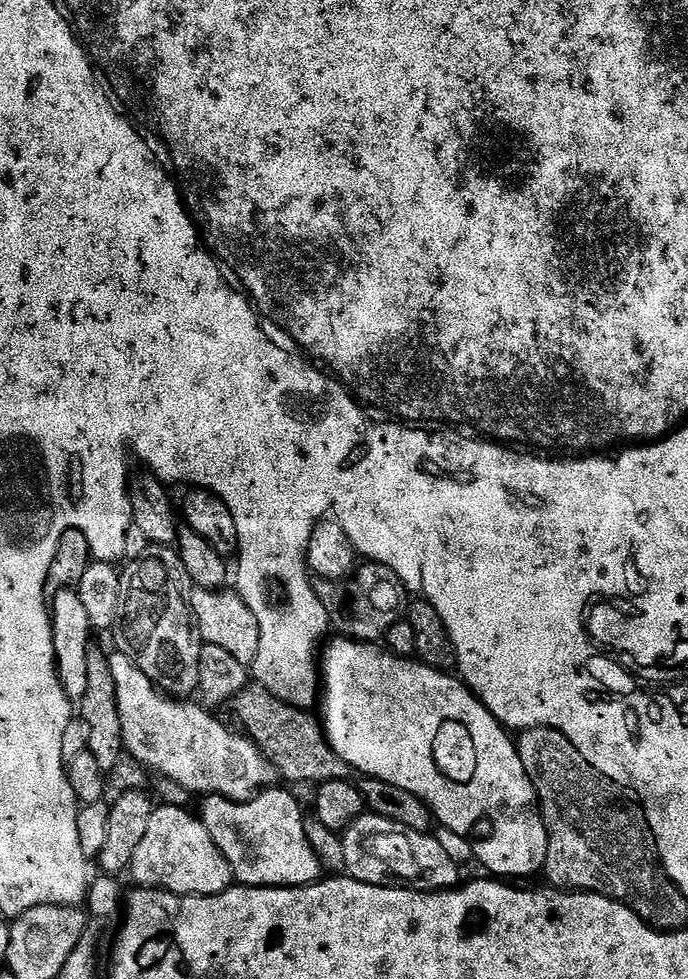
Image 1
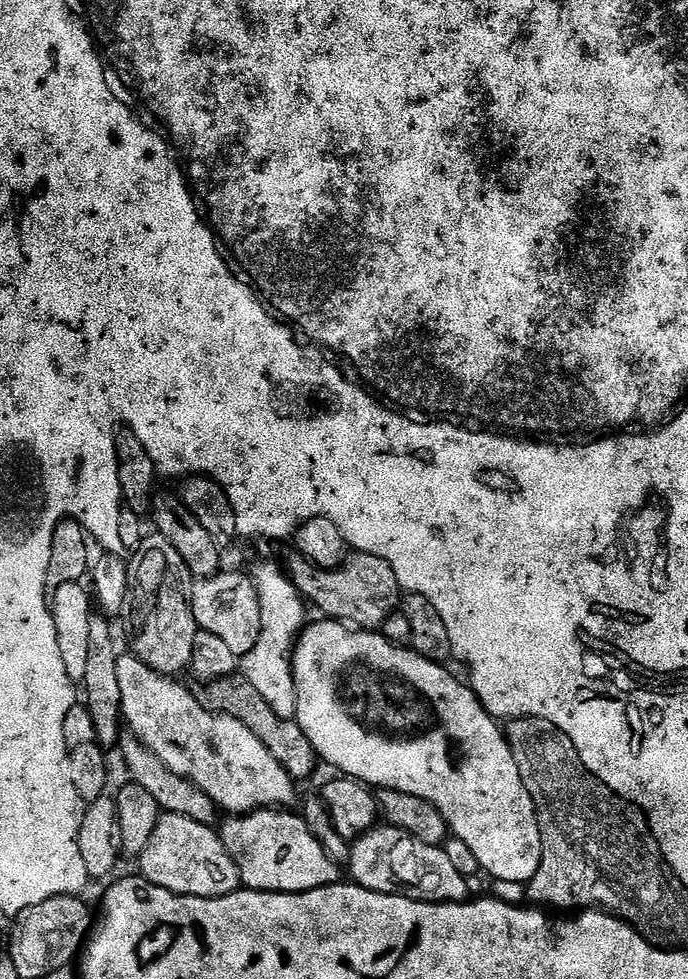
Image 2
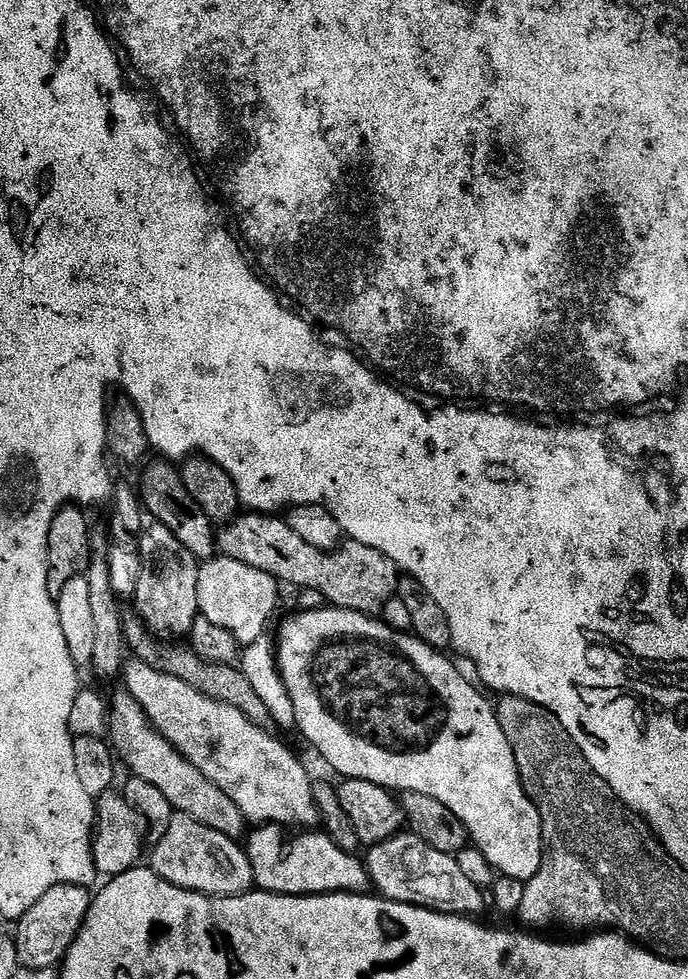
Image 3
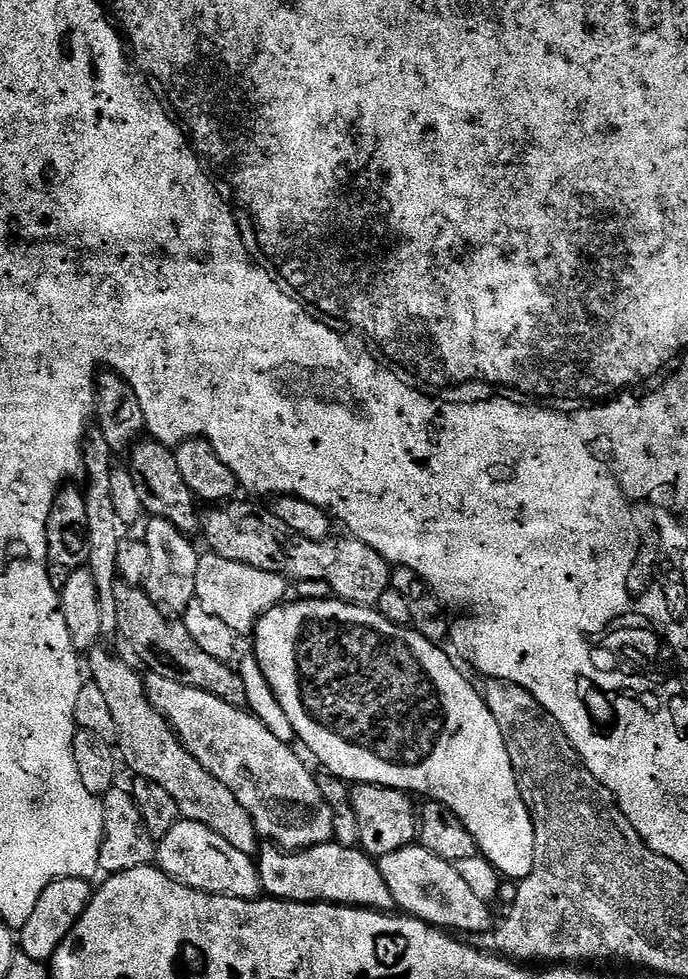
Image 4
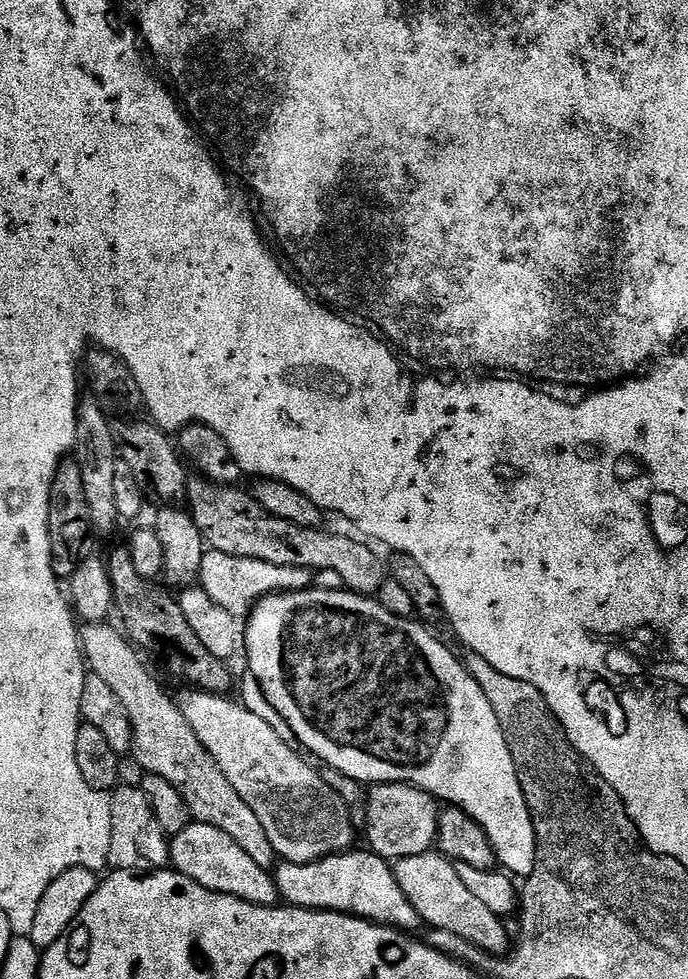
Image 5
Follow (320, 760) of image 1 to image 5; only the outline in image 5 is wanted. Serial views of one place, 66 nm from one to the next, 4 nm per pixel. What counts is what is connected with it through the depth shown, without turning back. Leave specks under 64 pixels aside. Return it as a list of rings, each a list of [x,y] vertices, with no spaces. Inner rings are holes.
[[[127,547],[120,548],[112,557],[107,557],[108,573],[112,578],[112,589],[116,599],[114,608],[120,612],[119,623],[129,641],[137,649],[145,653],[157,652],[168,663],[168,668],[176,676],[182,676],[193,689],[213,694],[228,694],[234,688],[232,676],[228,673],[229,665],[223,660],[214,658],[198,634],[186,622],[186,614],[182,614],[182,606],[175,595],[167,592],[167,587],[159,588],[156,580],[144,580],[134,566],[134,558]]]

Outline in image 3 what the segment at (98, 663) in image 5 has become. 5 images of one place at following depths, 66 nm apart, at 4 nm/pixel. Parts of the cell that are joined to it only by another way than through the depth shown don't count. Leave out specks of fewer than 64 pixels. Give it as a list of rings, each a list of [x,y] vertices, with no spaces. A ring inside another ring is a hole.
[[[121,690],[110,696],[108,727],[110,743],[123,767],[125,764],[132,776],[150,782],[150,786],[158,786],[158,790],[166,794],[166,799],[172,803],[173,809],[179,815],[194,818],[202,822],[202,826],[210,826],[210,830],[218,830],[218,834],[226,834],[235,841],[239,841],[245,835],[246,821],[242,810],[234,806],[234,798],[230,798],[230,794],[224,793],[223,790],[218,790],[218,786],[210,782],[210,778],[206,778],[206,774],[202,774],[198,766],[190,763],[184,753],[179,752],[152,725],[134,694]]]

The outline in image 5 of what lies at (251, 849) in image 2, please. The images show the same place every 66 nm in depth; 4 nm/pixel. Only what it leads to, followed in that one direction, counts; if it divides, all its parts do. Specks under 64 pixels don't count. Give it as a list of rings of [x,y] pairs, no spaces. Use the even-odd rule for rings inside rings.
[[[370,850],[356,851],[339,852],[309,864],[277,863],[274,869],[274,879],[276,888],[280,891],[280,900],[285,905],[294,908],[313,908],[315,912],[341,912],[375,924],[385,924],[387,928],[399,928],[402,932],[415,933],[415,928],[421,927],[422,921],[418,910],[414,910],[410,898],[402,894],[402,886],[398,886],[398,878],[393,865],[383,860],[381,856],[375,856]]]

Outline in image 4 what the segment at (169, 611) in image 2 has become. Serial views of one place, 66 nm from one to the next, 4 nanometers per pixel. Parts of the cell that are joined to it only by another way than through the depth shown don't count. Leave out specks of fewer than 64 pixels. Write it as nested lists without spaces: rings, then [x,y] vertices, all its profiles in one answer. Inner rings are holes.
[[[155,518],[147,522],[149,523],[148,529],[142,533],[142,539],[148,547],[151,560],[148,563],[148,575],[144,578],[143,587],[148,597],[161,608],[171,610],[176,614],[183,613],[184,609],[196,599],[198,562],[201,553],[196,552],[195,546],[188,541],[191,539],[185,533],[180,532],[178,526]]]

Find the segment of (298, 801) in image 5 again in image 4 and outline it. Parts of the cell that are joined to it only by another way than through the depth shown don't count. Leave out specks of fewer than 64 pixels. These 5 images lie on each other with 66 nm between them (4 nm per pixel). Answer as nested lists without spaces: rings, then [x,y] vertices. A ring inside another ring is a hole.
[[[149,671],[144,676],[144,689],[148,692],[152,705],[168,717],[169,724],[175,730],[177,736],[186,748],[210,770],[246,806],[250,818],[256,824],[257,833],[261,837],[269,836],[273,845],[285,850],[299,850],[301,848],[313,848],[319,844],[333,843],[336,832],[336,812],[332,809],[330,801],[324,797],[318,781],[312,777],[312,772],[295,756],[289,745],[284,744],[257,716],[251,711],[235,708],[222,698],[214,698],[214,694],[206,694],[206,690],[191,688],[185,684],[174,682],[170,678],[162,678],[157,672]]]

